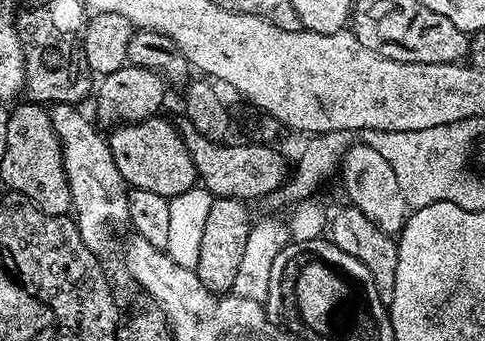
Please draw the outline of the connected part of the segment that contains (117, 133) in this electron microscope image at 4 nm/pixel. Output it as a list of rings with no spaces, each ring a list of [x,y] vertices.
[[[164,115],[115,126],[108,137],[108,146],[114,155],[114,163],[118,163],[122,179],[133,189],[154,191],[154,195],[171,199],[198,185],[196,168],[190,151],[186,151],[180,130]]]

